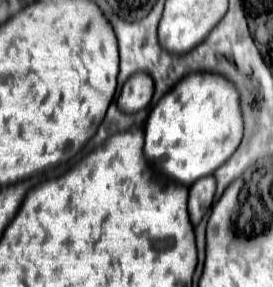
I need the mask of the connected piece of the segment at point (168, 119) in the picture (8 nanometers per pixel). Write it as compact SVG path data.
M193 72L179 80L149 112L145 122L145 158L179 184L191 186L195 180L213 174L239 146L243 120L239 94L221 74Z

